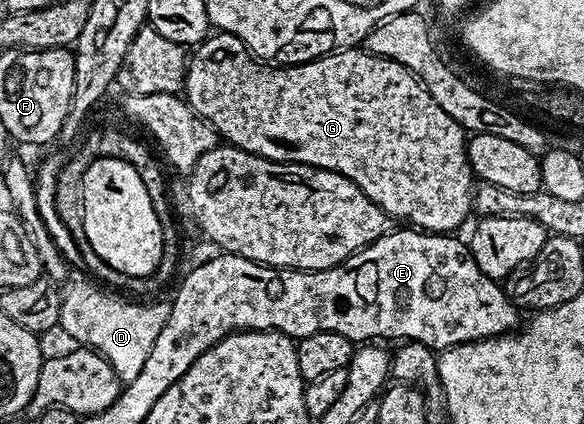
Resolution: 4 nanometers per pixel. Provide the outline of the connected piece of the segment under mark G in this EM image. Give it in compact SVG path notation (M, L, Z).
M222 31L208 36L207 40L194 50L194 53L187 67L185 100L196 115L215 128L216 134L226 144L256 153L258 157L267 157L271 161L295 161L298 165L312 165L318 169L328 169L345 175L365 196L373 199L373 203L377 203L377 207L384 209L396 222L406 223L420 231L451 235L456 232L455 228L467 216L472 216L473 184L471 185L471 181L473 182L473 174L467 158L468 134L452 117L445 115L441 107L437 107L433 95L429 95L429 91L419 82L419 78L414 77L401 63L391 61L388 57L378 57L368 53L366 48L354 47L330 52L326 56L317 57L313 61L300 65L272 67L270 64L256 60L241 38Z

